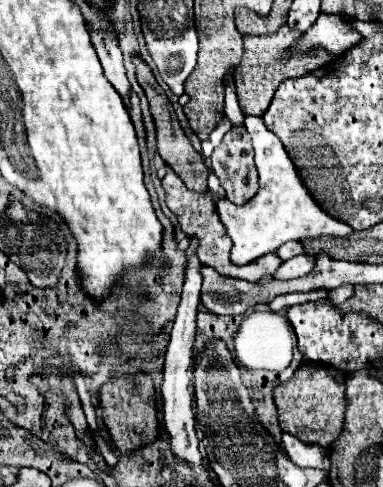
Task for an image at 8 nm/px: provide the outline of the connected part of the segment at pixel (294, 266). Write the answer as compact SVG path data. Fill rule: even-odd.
M303 254L303 256L295 256L287 262L281 264L281 270L277 270L273 274L273 278L277 280L293 280L293 278L303 278L307 274L311 274L315 270L315 256Z

